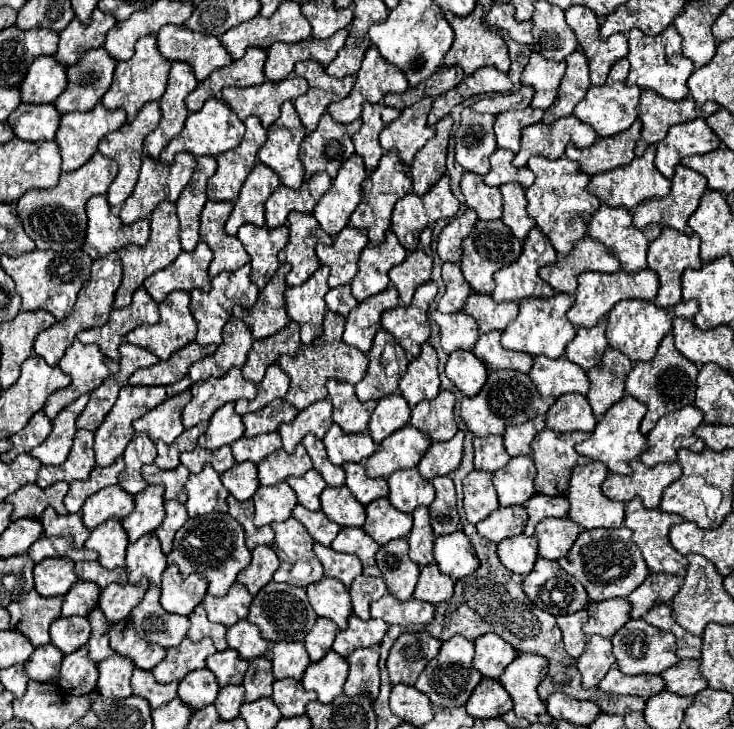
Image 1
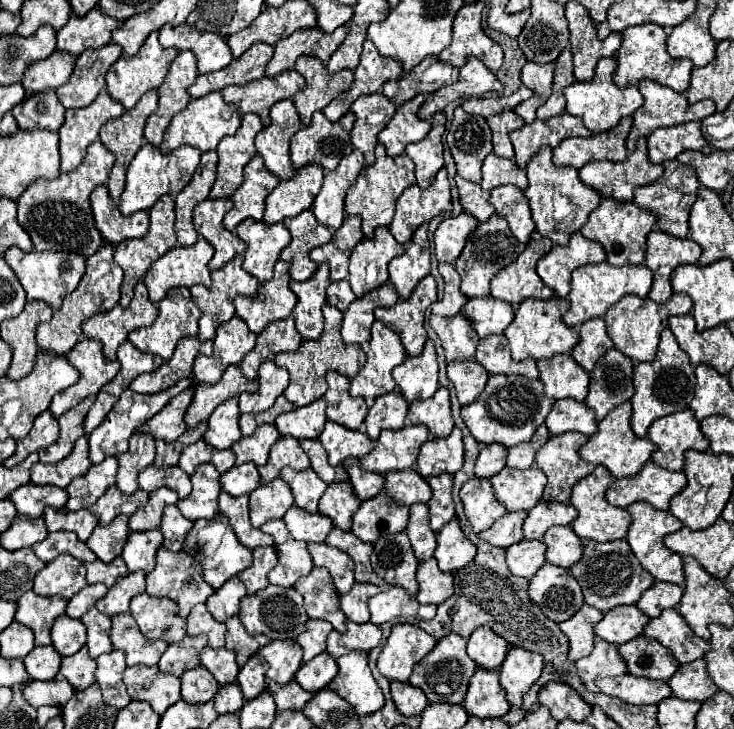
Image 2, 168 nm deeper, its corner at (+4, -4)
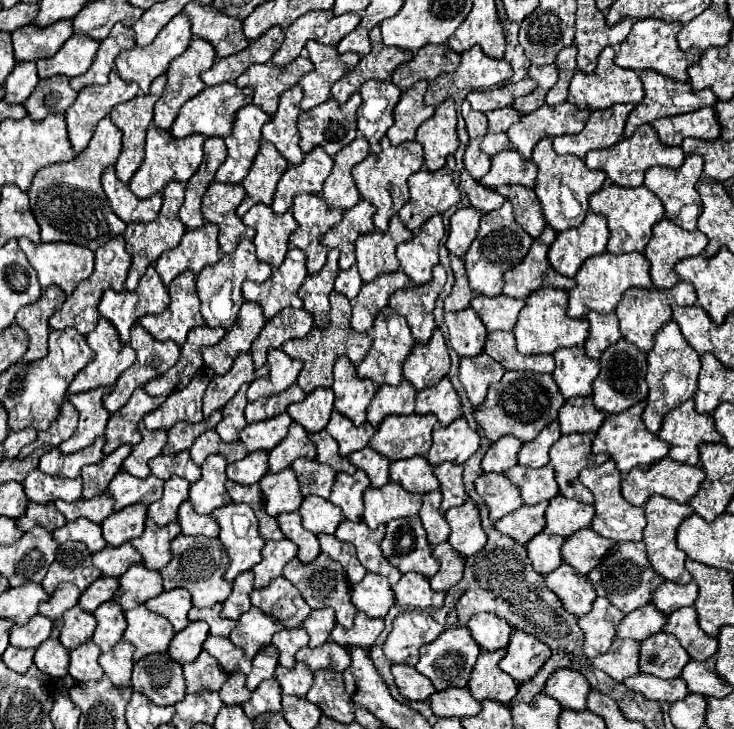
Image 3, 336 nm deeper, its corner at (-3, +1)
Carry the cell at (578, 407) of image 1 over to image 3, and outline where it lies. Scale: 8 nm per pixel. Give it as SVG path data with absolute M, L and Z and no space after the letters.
M572 397L566 399L564 407L560 409L558 421L560 421L560 431L566 433L586 433L586 431L598 431L602 425L606 413L600 411L592 397Z

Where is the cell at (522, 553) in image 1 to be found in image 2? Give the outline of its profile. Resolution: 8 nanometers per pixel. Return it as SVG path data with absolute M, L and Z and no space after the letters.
M521 540L507 548L509 570L523 578L533 578L545 564L545 544L541 540Z

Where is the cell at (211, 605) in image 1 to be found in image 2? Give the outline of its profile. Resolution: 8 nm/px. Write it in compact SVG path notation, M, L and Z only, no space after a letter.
M235 576L233 580L225 582L225 586L221 586L215 594L211 594L205 606L217 622L225 622L239 612L239 602L243 596L245 596L245 586Z

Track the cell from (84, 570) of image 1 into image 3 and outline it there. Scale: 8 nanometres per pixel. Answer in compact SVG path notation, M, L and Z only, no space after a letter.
M124 543L122 547L106 547L100 553L94 553L92 563L102 571L104 577L120 577L128 567L140 563L138 551L130 545Z

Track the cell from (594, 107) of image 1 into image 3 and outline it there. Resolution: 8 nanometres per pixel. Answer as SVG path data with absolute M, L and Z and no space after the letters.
M606 47L600 55L598 55L598 67L594 73L586 75L586 73L576 73L570 81L570 101L576 103L576 107L582 107L582 109L590 109L590 111L596 111L596 109L608 109L612 105L618 105L618 103L632 103L632 105L640 105L642 99L644 99L644 89L642 89L642 81L640 77L636 75L636 71L632 69L622 69L614 63L614 55L616 51L612 47Z

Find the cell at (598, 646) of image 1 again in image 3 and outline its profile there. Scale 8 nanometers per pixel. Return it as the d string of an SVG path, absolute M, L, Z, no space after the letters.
M614 639L612 647L594 659L588 659L588 665L604 671L614 681L624 681L630 675L640 673L638 669L638 643L632 639Z

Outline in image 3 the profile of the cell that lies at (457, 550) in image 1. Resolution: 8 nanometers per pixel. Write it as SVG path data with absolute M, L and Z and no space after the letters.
M466 499L460 507L452 507L444 517L450 525L448 543L460 557L470 557L486 545L486 533L482 531L478 507L472 499Z

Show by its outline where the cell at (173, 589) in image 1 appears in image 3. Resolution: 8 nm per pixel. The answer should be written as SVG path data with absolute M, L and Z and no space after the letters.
M178 535L176 539L172 539L170 551L172 551L170 563L160 569L164 577L164 591L176 589L176 587L188 589L192 595L194 607L210 607L214 603L222 603L230 595L232 583L222 579L228 567L228 555L218 539L210 539L204 535L196 535L196 537Z

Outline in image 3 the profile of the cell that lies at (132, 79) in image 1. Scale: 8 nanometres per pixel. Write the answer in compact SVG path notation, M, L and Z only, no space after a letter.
M180 13L180 15L176 15L176 17L158 33L158 37L152 41L152 45L148 45L148 47L132 47L132 49L128 49L128 51L122 51L122 53L116 57L116 71L118 71L120 79L130 81L130 83L136 83L142 93L148 93L150 83L152 83L158 75L166 73L170 61L176 59L178 55L182 55L182 53L186 51L186 47L190 45L190 41L192 41L190 21L188 21L188 17L186 17L184 13Z

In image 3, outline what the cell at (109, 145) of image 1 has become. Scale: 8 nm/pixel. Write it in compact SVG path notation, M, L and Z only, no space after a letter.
M160 75L152 81L148 95L138 95L122 105L116 105L110 111L112 123L122 131L122 153L114 165L116 175L122 183L130 181L144 159L144 137L148 125L152 123L154 103L162 97L164 85L166 75Z

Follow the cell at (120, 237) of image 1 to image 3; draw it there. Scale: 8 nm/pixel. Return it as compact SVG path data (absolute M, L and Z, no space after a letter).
M108 167L102 175L102 187L110 201L112 211L128 225L134 221L154 221L162 207L162 195L152 195L150 199L138 199L122 181L116 179L114 167Z

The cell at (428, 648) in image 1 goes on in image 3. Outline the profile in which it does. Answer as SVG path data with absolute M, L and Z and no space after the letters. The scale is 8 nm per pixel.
M404 611L394 619L394 629L384 643L384 655L392 663L418 663L418 649L432 643L444 627L424 611Z

